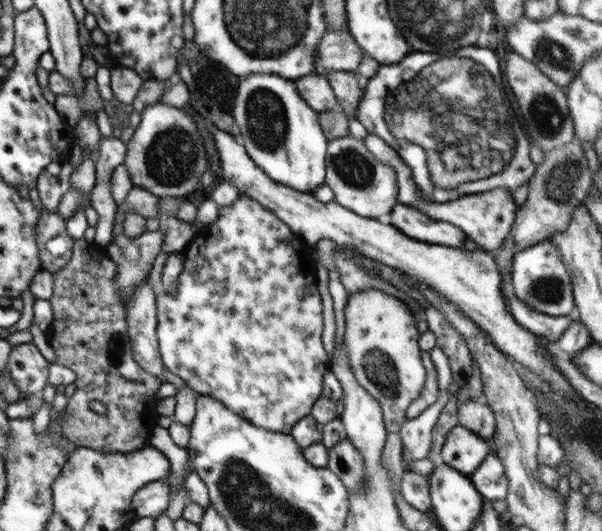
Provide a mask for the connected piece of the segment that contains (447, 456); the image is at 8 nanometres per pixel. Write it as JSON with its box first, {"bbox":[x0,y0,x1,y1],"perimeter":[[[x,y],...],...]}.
{"bbox":[440,425,492,475],"perimeter":[[[457,425],[447,434],[440,454],[443,464],[470,475],[491,450],[492,444],[489,440]]]}

